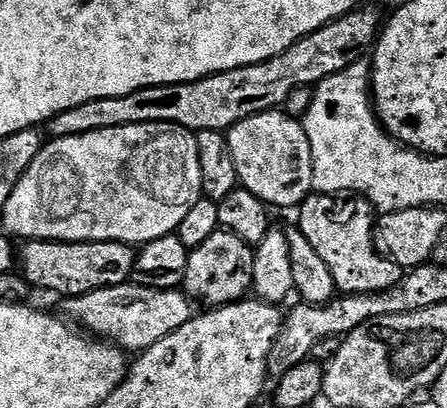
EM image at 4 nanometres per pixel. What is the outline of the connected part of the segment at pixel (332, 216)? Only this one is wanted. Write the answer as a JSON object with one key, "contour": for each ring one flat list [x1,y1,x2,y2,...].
{"contour":[[314,192,302,203,297,214,296,225,304,232,308,244,320,252,332,272,335,287,342,294,379,294,404,277,403,267,379,254,374,246,376,211,368,199]]}

